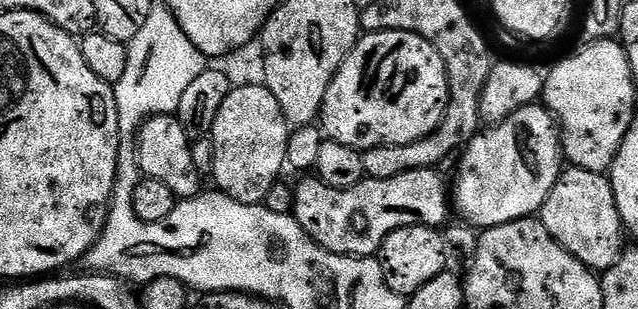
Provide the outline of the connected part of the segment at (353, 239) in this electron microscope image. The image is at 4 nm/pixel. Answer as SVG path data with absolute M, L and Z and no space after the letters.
M435 168L409 170L405 174L397 174L397 178L384 180L363 179L352 188L331 188L325 181L318 178L303 180L295 188L295 221L305 230L313 242L317 242L325 250L336 252L342 256L370 256L374 257L383 239L393 230L408 228L409 226L425 226L426 228L442 229L449 212L449 184L438 176Z

